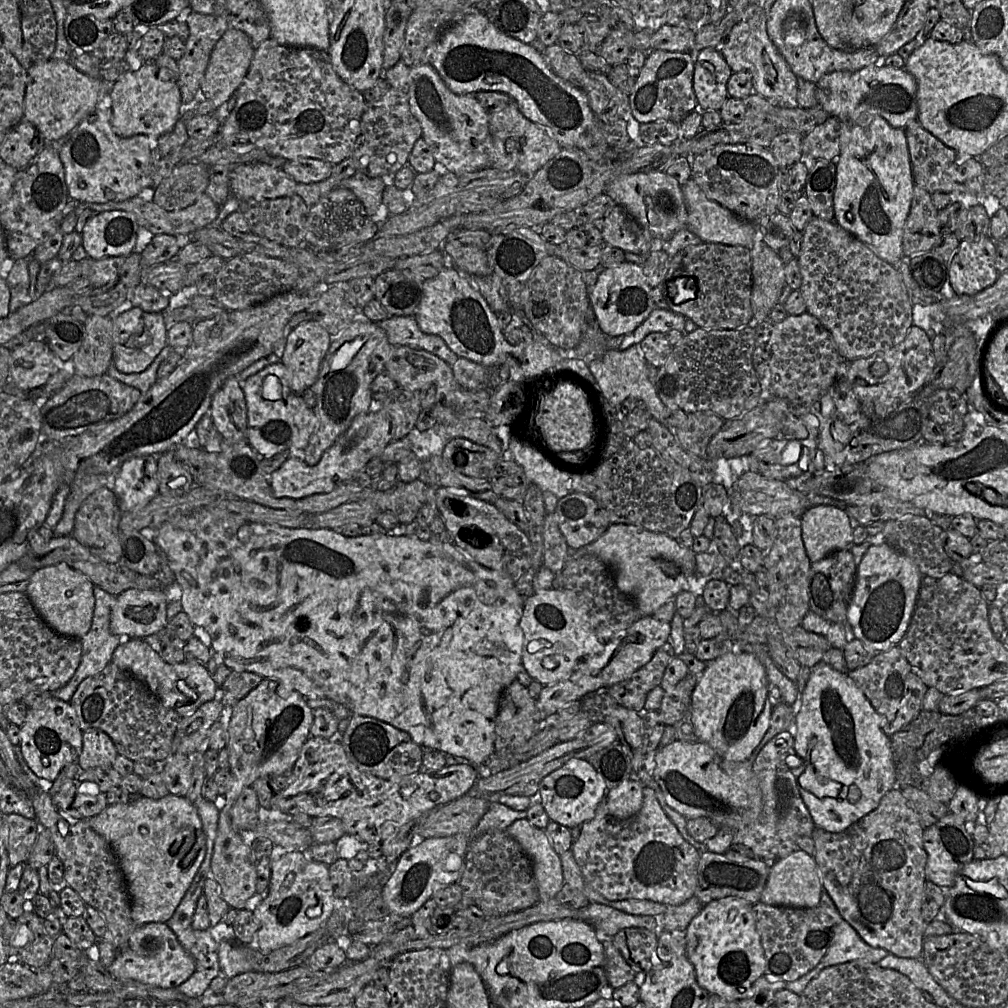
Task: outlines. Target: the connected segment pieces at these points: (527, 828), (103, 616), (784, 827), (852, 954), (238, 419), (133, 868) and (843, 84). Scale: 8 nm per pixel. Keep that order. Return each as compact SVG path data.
M526 818L516 820L505 831L521 845L531 860L539 901L555 898L564 884L563 870L560 855L553 849L545 831L533 826Z
M94 585L95 608L90 630L80 638L82 657L72 678L61 688L51 691L51 697L70 702L80 683L99 673L111 662L114 650L122 641L110 631L110 617L116 597Z
M782 731L771 738L754 759L752 769L761 791L761 811L753 822L740 831L741 844L748 847L755 858L773 863L796 851L798 838L812 837L815 825L792 771L803 764L803 760L794 749L794 738L788 731Z
M825 908L825 913L834 923L831 944L816 967L798 979L786 983L786 989L795 994L800 995L807 984L828 967L851 961L876 964L889 954L885 949L868 945L846 921L838 922L834 919L827 908Z
M237 376L228 378L212 397L209 414L221 437L229 442L247 442L247 408Z
M171 793L160 799L142 796L124 804L108 805L87 821L107 841L117 857L130 899L132 920L137 926L151 922L167 924L191 885L206 853L205 834L195 805L186 797Z
M883 64L866 66L857 71L834 71L824 75L816 83L818 105L830 117L836 117L848 123L868 126L876 116L885 119L892 127L905 129L907 124L917 119L917 83L914 77L904 68L893 68Z

